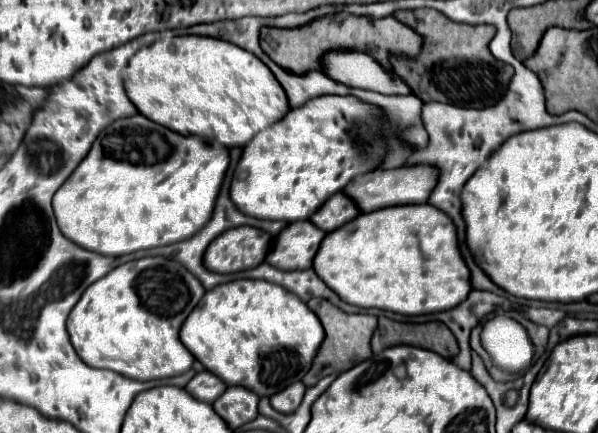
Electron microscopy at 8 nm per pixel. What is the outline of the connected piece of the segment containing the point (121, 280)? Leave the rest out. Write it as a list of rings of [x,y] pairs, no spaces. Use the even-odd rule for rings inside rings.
[[[150,256],[150,258],[126,262],[114,268],[110,274],[106,274],[98,282],[94,282],[82,294],[78,304],[72,308],[68,316],[68,324],[66,324],[72,346],[88,366],[114,370],[132,380],[146,382],[146,380],[158,380],[158,378],[184,374],[186,370],[190,370],[194,356],[180,342],[178,334],[180,334],[182,322],[188,318],[194,306],[202,300],[204,292],[206,290],[202,282],[194,274],[190,274],[186,266],[182,266],[180,262],[172,258]]]

